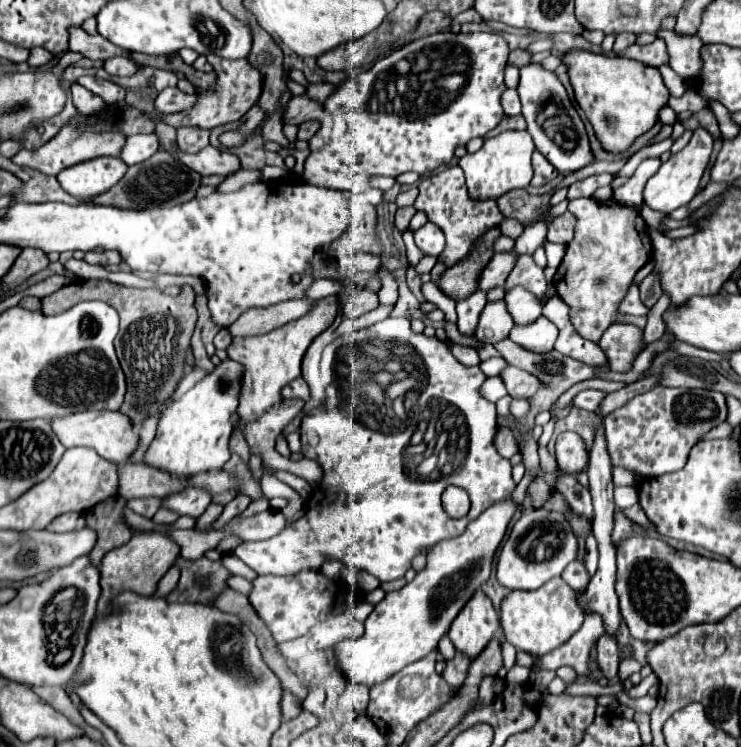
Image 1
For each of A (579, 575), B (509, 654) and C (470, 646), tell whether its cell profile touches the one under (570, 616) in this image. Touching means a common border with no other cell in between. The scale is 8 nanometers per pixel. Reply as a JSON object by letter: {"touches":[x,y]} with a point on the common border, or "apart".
{"A":{"touches":[568,584]},"B":{"touches":[510,644]},"C":{"touches":[499,620]}}

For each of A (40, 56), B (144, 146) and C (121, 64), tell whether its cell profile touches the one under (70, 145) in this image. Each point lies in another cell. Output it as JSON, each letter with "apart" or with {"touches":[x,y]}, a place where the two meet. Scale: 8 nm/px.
{"A":"apart","B":{"touches":[123,145]},"C":"apart"}

